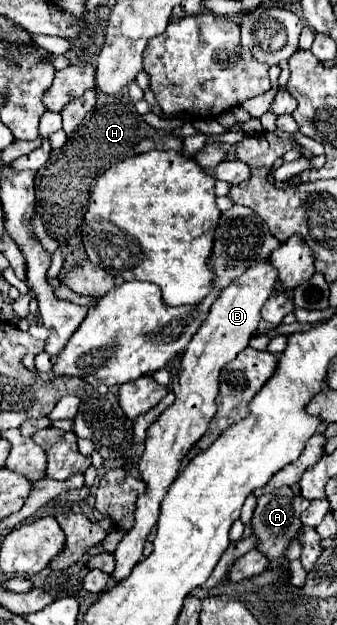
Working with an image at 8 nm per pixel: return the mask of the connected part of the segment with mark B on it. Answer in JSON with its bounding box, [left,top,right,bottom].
[112,258,278,582]

